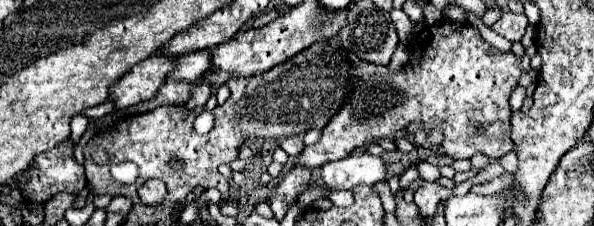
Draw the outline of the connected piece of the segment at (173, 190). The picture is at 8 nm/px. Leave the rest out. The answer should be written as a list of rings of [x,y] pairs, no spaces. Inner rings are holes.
[[[320,40],[314,42],[310,48],[306,48],[304,52],[300,52],[298,56],[294,56],[292,60],[272,68],[270,72],[264,72],[260,76],[250,76],[250,78],[232,78],[226,86],[232,90],[230,98],[222,104],[214,108],[214,128],[210,134],[200,136],[192,122],[194,118],[204,110],[204,108],[196,108],[196,110],[188,110],[186,106],[162,106],[156,108],[152,112],[146,114],[136,114],[136,116],[126,116],[122,122],[118,122],[114,128],[110,128],[108,132],[100,132],[98,136],[94,136],[86,146],[84,146],[84,168],[86,168],[86,178],[88,178],[88,186],[94,190],[94,194],[112,194],[112,196],[128,196],[134,202],[140,202],[138,198],[138,188],[152,178],[158,178],[166,184],[168,188],[168,200],[164,202],[178,202],[182,198],[186,198],[194,186],[202,184],[202,186],[214,186],[220,192],[228,192],[228,180],[218,172],[220,164],[230,164],[232,160],[236,160],[238,154],[238,146],[260,138],[260,140],[278,140],[278,138],[286,138],[286,136],[296,136],[300,132],[306,132],[310,128],[324,128],[330,118],[334,116],[334,112],[338,112],[338,108],[344,104],[344,100],[348,98],[348,90],[350,90],[350,80],[348,80],[348,60],[344,60],[344,54],[338,50],[338,44],[332,40]],[[94,146],[104,146],[106,154],[108,154],[108,164],[100,166],[92,160],[92,148]],[[118,162],[134,162],[138,166],[138,180],[136,184],[124,186],[120,182],[116,182],[110,176],[110,164],[118,164]],[[172,162],[182,162],[180,168],[172,168]]]

